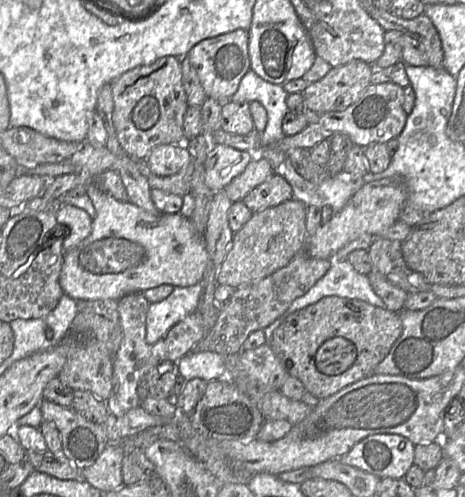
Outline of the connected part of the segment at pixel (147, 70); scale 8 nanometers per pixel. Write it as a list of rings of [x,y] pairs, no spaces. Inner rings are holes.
[[[164,56],[150,65],[137,66],[111,85],[112,121],[118,142],[127,155],[144,160],[155,146],[184,143],[183,120],[188,102],[179,58]]]

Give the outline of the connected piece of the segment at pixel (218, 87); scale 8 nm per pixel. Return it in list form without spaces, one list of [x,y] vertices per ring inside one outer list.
[[[237,29],[204,39],[189,50],[187,58],[196,70],[207,97],[224,102],[237,91],[242,77],[250,70],[248,42],[248,30]]]

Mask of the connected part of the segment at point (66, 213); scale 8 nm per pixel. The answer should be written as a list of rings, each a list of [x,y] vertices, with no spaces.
[[[63,204],[56,213],[57,223],[68,226],[68,236],[63,241],[64,255],[78,246],[92,231],[93,219],[83,209]]]

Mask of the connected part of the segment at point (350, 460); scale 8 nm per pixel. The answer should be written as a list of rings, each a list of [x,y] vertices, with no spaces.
[[[374,434],[359,441],[338,459],[378,478],[404,479],[414,464],[414,448],[404,436]]]

